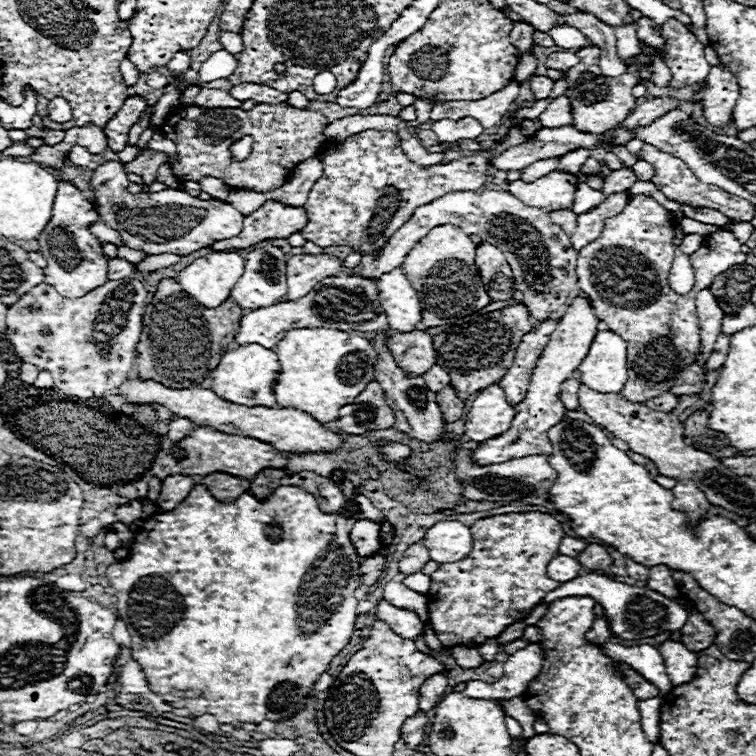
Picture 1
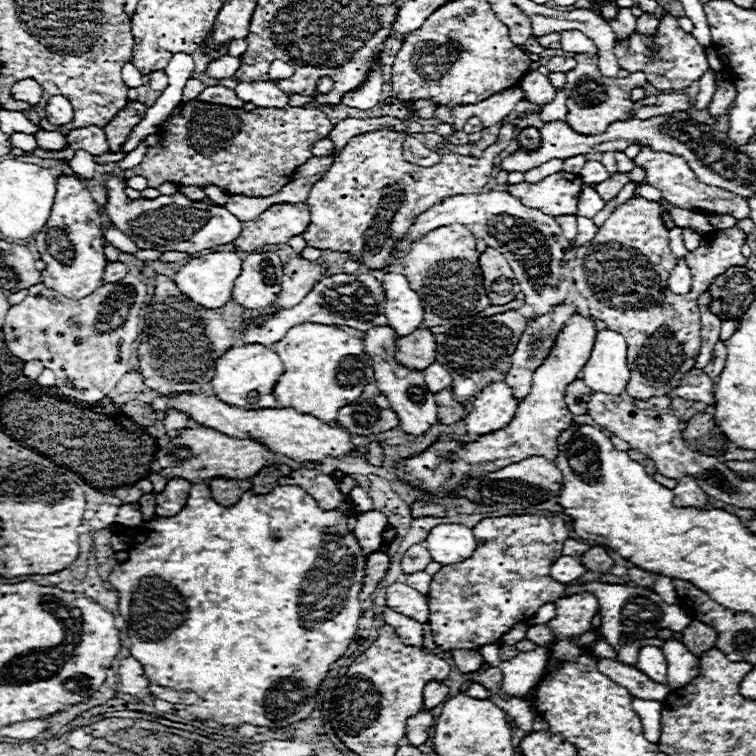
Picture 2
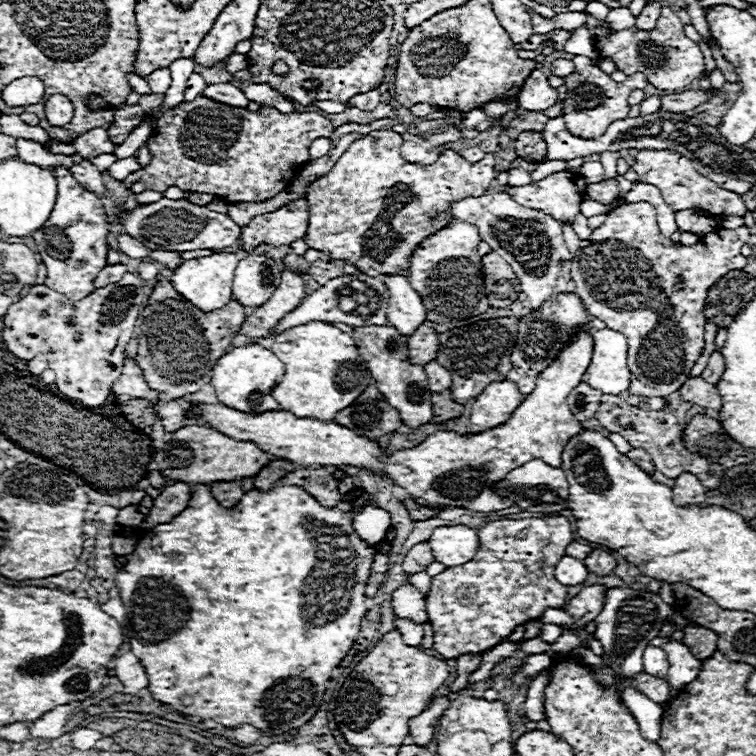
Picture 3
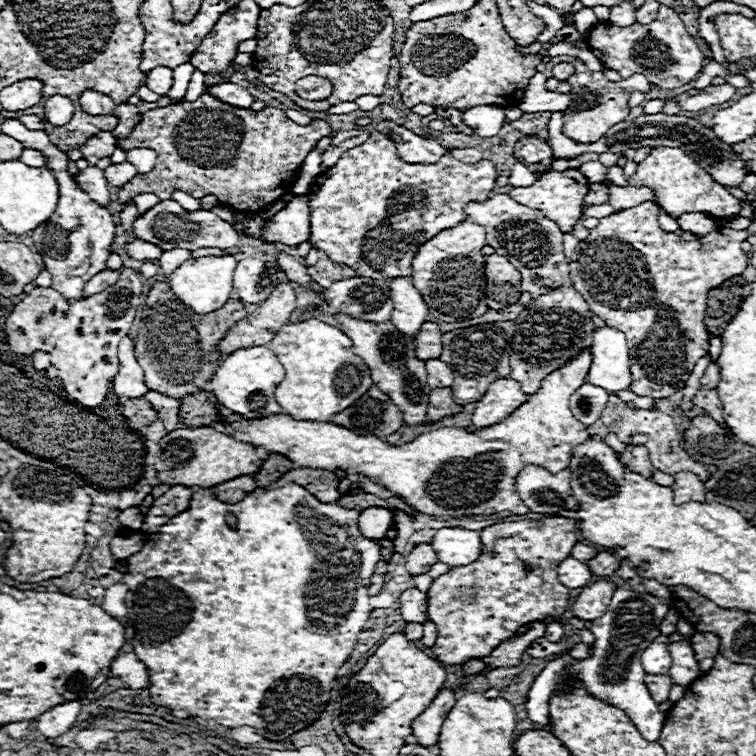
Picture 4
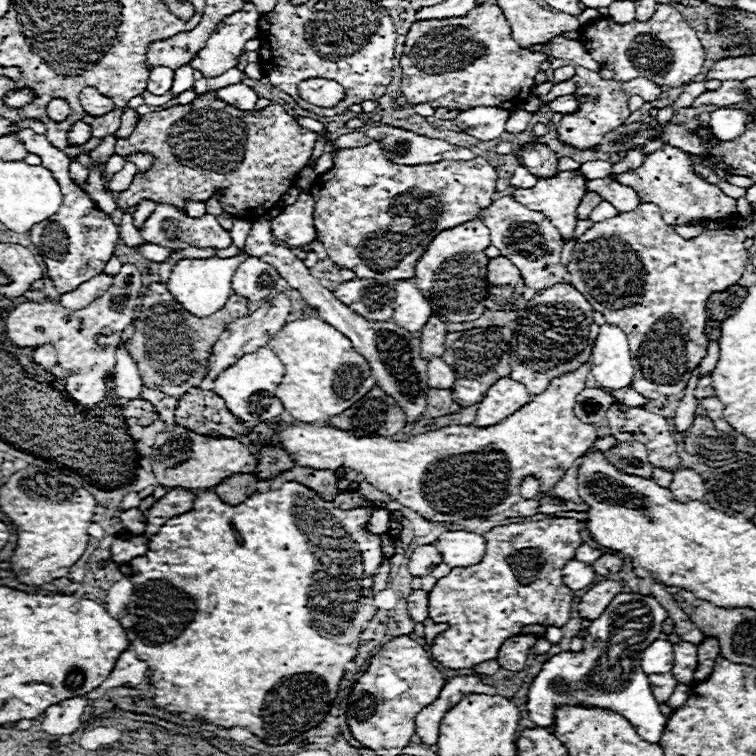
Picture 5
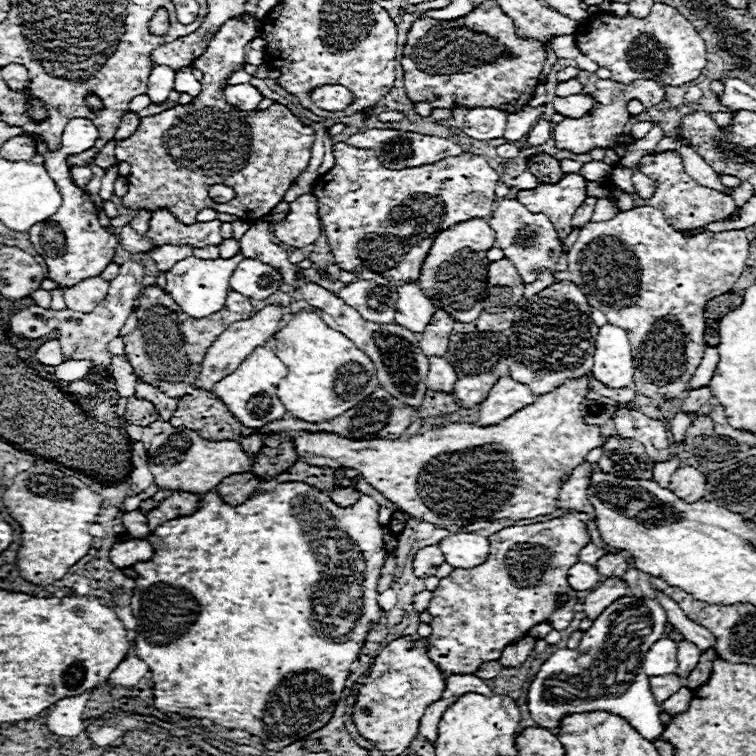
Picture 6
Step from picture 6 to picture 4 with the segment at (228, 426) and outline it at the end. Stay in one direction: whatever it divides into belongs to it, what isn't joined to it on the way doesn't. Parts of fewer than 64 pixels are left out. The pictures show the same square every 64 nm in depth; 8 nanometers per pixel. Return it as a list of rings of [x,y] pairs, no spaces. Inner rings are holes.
[[[190,394],[182,400],[180,420],[188,426],[210,426],[218,418],[218,410],[206,400],[210,394]]]

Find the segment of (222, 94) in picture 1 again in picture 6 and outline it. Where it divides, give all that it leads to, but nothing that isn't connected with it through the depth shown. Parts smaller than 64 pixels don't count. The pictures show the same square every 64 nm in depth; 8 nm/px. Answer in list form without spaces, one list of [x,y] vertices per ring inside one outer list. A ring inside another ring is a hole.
[[[236,84],[224,88],[224,98],[228,104],[236,106],[238,110],[256,110],[258,102],[262,100],[262,94],[252,84]]]

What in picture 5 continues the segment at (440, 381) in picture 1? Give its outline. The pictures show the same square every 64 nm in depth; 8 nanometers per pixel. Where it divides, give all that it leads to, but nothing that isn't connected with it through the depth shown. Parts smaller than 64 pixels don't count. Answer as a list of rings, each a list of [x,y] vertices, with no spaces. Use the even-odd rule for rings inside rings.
[[[442,358],[428,360],[428,386],[452,388],[454,380],[456,380],[456,376],[454,376],[452,368]]]

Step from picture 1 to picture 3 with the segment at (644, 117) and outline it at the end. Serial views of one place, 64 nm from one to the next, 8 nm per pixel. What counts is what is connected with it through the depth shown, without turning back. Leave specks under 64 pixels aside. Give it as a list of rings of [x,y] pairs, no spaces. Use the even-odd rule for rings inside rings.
[[[688,90],[688,92],[680,92],[680,94],[662,96],[660,100],[662,100],[660,112],[688,112],[688,110],[694,110],[696,106],[708,102],[710,96],[704,94],[702,90]]]

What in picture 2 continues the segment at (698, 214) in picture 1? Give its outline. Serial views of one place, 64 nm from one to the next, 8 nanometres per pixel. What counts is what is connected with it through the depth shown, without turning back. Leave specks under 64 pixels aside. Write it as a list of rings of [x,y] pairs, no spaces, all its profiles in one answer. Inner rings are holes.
[[[708,214],[706,218],[714,228],[734,228],[738,224],[738,220],[728,214]]]

